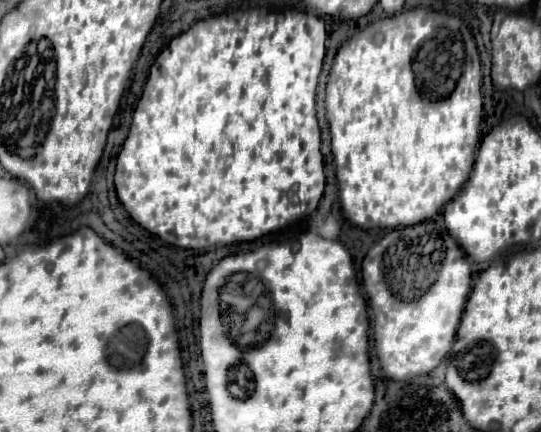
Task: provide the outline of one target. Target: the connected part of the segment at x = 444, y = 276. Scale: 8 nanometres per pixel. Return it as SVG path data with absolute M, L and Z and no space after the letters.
M442 234L446 240L446 260L442 260L442 272L428 292L416 302L404 302L390 292L382 292L382 284L364 284L370 288L370 304L374 304L374 340L382 370L392 380L404 380L432 372L442 358L452 350L456 328L472 286L470 260L450 234Z

